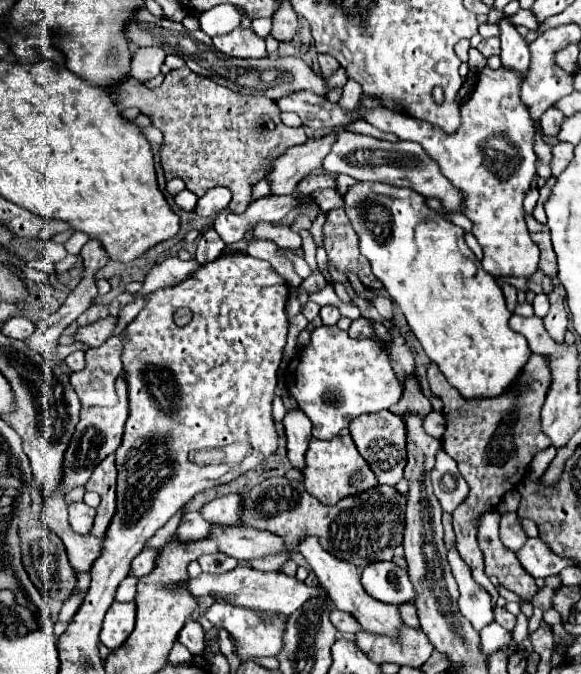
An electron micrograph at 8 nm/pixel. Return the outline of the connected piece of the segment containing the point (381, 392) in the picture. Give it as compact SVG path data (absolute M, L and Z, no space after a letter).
M322 325L312 331L310 345L294 355L284 381L300 409L310 417L316 439L336 437L358 415L390 409L404 393L386 349L376 339L350 339L338 325Z

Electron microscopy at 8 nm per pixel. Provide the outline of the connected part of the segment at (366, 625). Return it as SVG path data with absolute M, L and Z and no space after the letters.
M304 537L298 543L298 551L304 555L304 559L308 561L310 569L316 573L320 585L326 589L326 593L330 595L330 599L334 601L334 607L340 611L348 611L352 613L358 623L362 625L364 631L370 633L384 633L384 635L398 635L398 629L402 625L400 619L400 611L398 605L382 605L382 601L374 601L360 585L360 569L350 565L348 561L340 561L338 557L326 553L320 545L318 545L318 537Z

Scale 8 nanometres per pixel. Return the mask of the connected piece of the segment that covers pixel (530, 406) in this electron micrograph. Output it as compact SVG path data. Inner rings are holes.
M532 353L522 373L518 373L516 383L510 385L506 393L500 393L498 397L478 397L478 399L462 397L446 381L438 365L430 363L426 371L432 393L444 401L442 415L446 419L446 433L442 437L442 449L458 463L458 471L470 485L466 501L452 513L458 553L470 565L474 581L480 583L492 595L494 605L498 593L496 587L490 583L488 575L484 573L484 559L476 537L478 521L486 511L498 507L502 497L526 477L532 457L550 445L550 439L540 431L540 409L550 389L548 363L550 361L546 361L546 357Z

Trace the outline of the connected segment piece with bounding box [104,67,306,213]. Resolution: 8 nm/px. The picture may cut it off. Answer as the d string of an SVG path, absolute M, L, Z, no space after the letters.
M188 67L170 71L156 89L148 89L134 77L126 77L116 85L104 87L104 91L114 101L122 97L120 105L124 109L138 107L144 111L154 127L164 133L160 163L168 181L180 177L196 195L204 195L212 187L226 187L232 191L228 207L234 213L246 211L252 201L252 187L268 175L272 161L292 145L306 141L302 127L286 127L280 121L282 111L272 99L240 95L204 75L192 73Z

